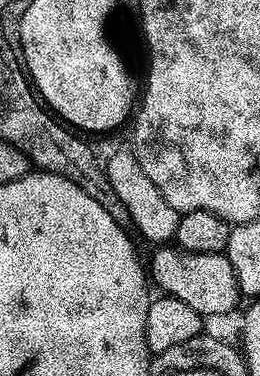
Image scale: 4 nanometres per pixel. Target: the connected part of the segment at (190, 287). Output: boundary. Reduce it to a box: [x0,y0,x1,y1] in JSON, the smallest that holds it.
[150,243,242,319]

